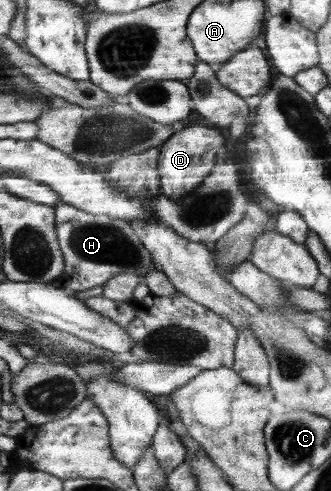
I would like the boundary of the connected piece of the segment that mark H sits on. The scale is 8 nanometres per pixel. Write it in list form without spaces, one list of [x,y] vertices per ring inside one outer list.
[[[62,203],[55,209],[55,223],[59,247],[64,257],[65,280],[60,288],[72,296],[75,296],[75,292],[102,286],[115,274],[130,273],[145,277],[146,273],[158,268],[151,253],[125,220],[104,214],[90,214],[84,212],[84,209]]]

